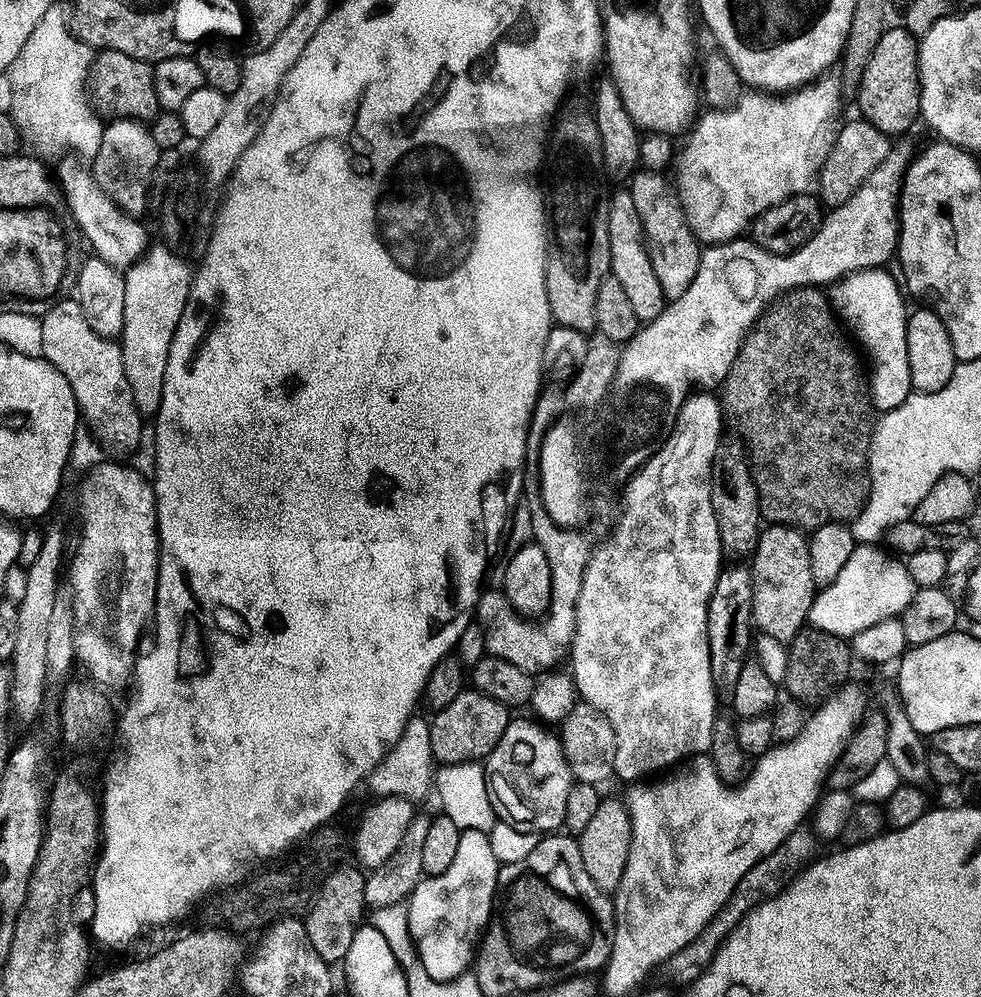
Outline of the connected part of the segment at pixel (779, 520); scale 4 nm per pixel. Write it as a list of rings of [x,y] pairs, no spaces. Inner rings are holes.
[[[819,287],[796,288],[793,292],[785,292],[779,300],[769,303],[764,315],[756,321],[752,331],[738,350],[736,361],[730,366],[728,376],[722,385],[722,408],[732,415],[736,423],[735,431],[748,449],[748,459],[752,461],[752,473],[760,499],[760,514],[768,524],[788,524],[801,530],[815,530],[827,524],[848,524],[855,520],[857,514],[868,507],[868,495],[872,489],[872,473],[870,457],[872,455],[872,434],[874,431],[874,409],[869,381],[860,373],[861,353],[854,347],[845,325],[838,319],[829,297],[824,296]]]

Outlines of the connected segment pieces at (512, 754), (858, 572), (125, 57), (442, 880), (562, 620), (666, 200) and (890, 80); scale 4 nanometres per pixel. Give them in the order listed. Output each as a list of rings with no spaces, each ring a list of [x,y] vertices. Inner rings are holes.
[[[513,719],[506,726],[502,738],[498,738],[498,746],[494,746],[494,750],[486,758],[488,791],[492,793],[492,807],[495,808],[497,817],[503,823],[513,824],[523,832],[552,834],[564,823],[566,797],[570,795],[574,779],[559,739],[553,733],[551,736],[544,729],[547,727],[543,723],[532,720]]]
[[[859,544],[832,584],[821,587],[808,611],[809,625],[835,636],[851,638],[877,622],[897,619],[910,604],[917,586],[907,563],[876,544]]]
[[[101,51],[92,61],[87,87],[90,99],[105,117],[127,117],[130,120],[150,122],[162,111],[154,88],[153,65],[147,60],[130,58],[130,54]]]
[[[463,830],[458,838],[458,854],[454,863],[446,869],[446,874],[438,874],[421,879],[406,901],[408,912],[409,934],[415,944],[416,952],[422,966],[435,980],[453,980],[469,971],[482,933],[492,919],[496,898],[496,879],[501,870],[500,861],[494,858],[494,850],[490,850],[490,838],[487,832]]]
[[[564,528],[556,532],[556,556],[560,556],[560,612],[556,612],[556,624],[552,624],[552,632],[540,632],[531,619],[525,618],[515,612],[510,602],[504,597],[503,591],[485,591],[476,603],[475,619],[482,626],[486,634],[486,653],[497,656],[521,670],[536,674],[543,674],[555,669],[560,655],[567,653],[572,647],[574,626],[576,625],[576,603],[578,590],[582,588],[582,574],[586,570],[587,562],[584,560],[584,548],[576,548],[576,540],[568,540],[564,536]]]
[[[637,171],[631,181],[633,184],[630,185],[630,191],[634,206],[638,206],[644,223],[644,239],[648,242],[654,274],[658,274],[658,282],[662,282],[665,297],[668,300],[676,300],[698,274],[702,244],[688,225],[688,215],[684,213],[682,196],[677,185],[675,188],[667,178],[663,172]]]
[[[903,26],[885,27],[882,38],[878,38],[878,46],[874,46],[874,54],[870,54],[870,62],[866,62],[866,70],[858,85],[860,91],[860,112],[863,119],[868,120],[878,130],[885,132],[889,138],[900,138],[903,132],[912,128],[920,114],[920,49],[917,37]]]

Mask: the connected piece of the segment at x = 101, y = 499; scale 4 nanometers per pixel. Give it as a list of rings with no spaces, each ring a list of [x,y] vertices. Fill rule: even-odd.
[[[97,463],[95,468],[88,469],[81,480],[84,481],[76,492],[76,508],[80,511],[80,541],[67,565],[68,580],[66,576],[76,627],[72,642],[77,661],[84,663],[85,670],[89,672],[87,675],[97,685],[105,689],[120,688],[127,680],[129,683],[133,679],[136,657],[141,647],[140,635],[147,624],[149,627],[156,611],[156,579],[160,561],[156,489],[151,479],[144,480],[143,474],[128,464]]]

